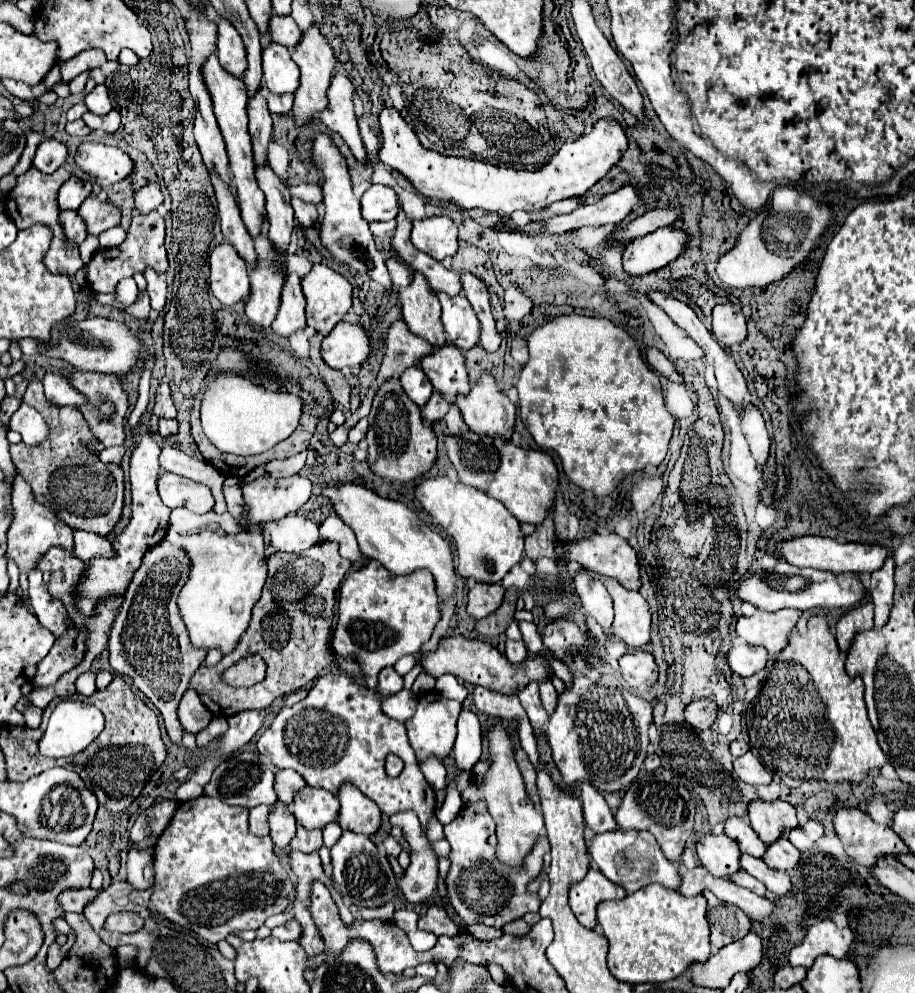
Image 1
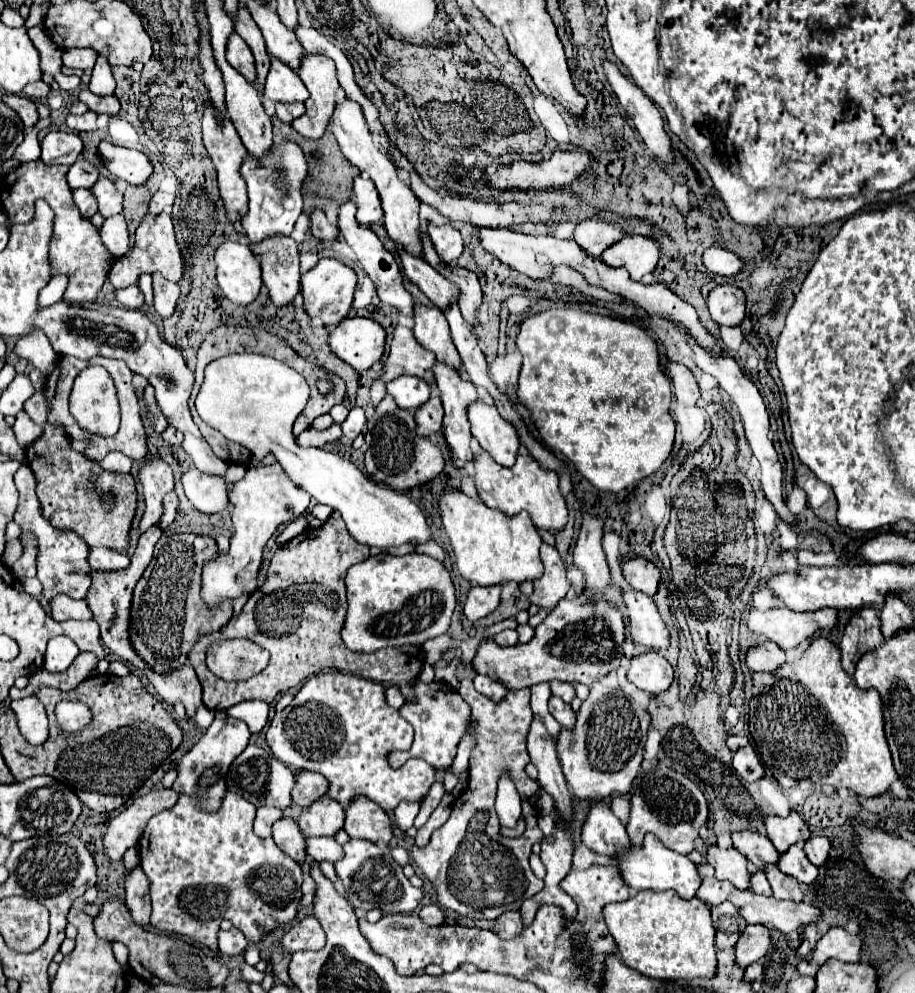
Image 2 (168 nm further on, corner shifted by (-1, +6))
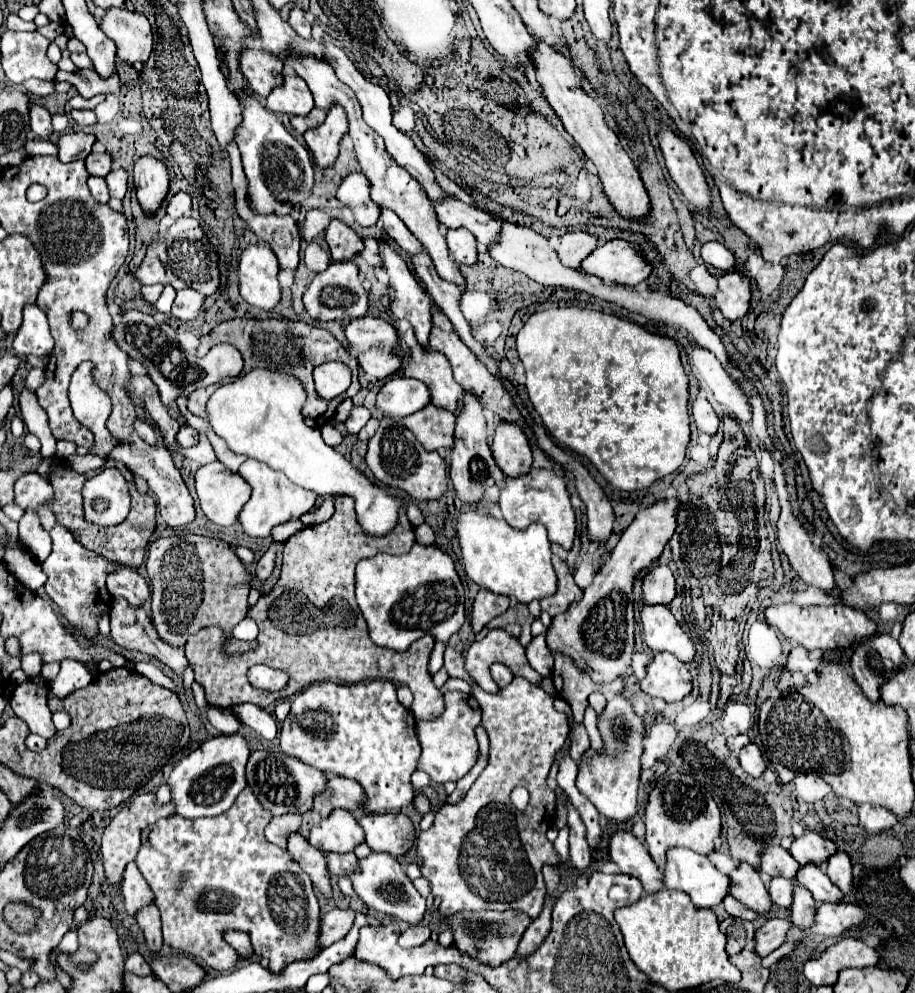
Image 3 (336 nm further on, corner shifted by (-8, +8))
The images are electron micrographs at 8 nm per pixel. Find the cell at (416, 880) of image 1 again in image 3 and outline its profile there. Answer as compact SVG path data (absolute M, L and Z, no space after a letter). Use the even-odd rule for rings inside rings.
M415 770L415 772L413 772L413 776L411 776L411 782L413 782L413 792L415 792L415 796L423 794L423 788L431 786L429 774L425 774L425 772L421 772L421 770Z

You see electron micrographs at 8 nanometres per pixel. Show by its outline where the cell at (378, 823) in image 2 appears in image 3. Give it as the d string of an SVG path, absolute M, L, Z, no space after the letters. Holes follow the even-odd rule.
M363 814L359 824L365 830L365 842L373 852L389 852L393 856L401 856L413 846L415 828L405 814Z

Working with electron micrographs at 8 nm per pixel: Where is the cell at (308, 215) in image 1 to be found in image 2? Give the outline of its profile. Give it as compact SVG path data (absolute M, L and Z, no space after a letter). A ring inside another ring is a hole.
M314 210L310 214L310 232L314 234L314 238L326 242L334 242L338 238L338 228L326 220L326 214L322 210Z

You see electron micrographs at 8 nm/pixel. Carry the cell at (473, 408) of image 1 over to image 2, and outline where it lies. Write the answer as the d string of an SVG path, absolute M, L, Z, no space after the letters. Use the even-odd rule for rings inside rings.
M482 400L468 408L468 418L472 424L472 436L480 446L502 466L514 466L520 440L510 422L506 422L496 406L486 406Z

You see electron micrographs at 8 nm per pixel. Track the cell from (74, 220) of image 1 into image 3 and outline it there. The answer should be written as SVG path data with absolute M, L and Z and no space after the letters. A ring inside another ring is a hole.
M91 176L91 178L89 178L89 190L91 190L91 196L93 196L99 204L107 204L107 202L109 202L109 190L107 190L107 184L105 184L103 178Z

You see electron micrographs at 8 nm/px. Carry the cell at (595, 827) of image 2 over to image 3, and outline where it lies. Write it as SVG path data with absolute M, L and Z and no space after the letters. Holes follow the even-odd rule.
M617 828L609 836L609 858L621 868L621 872L641 880L645 892L661 890L661 872L651 860L645 844L637 840L629 830Z

